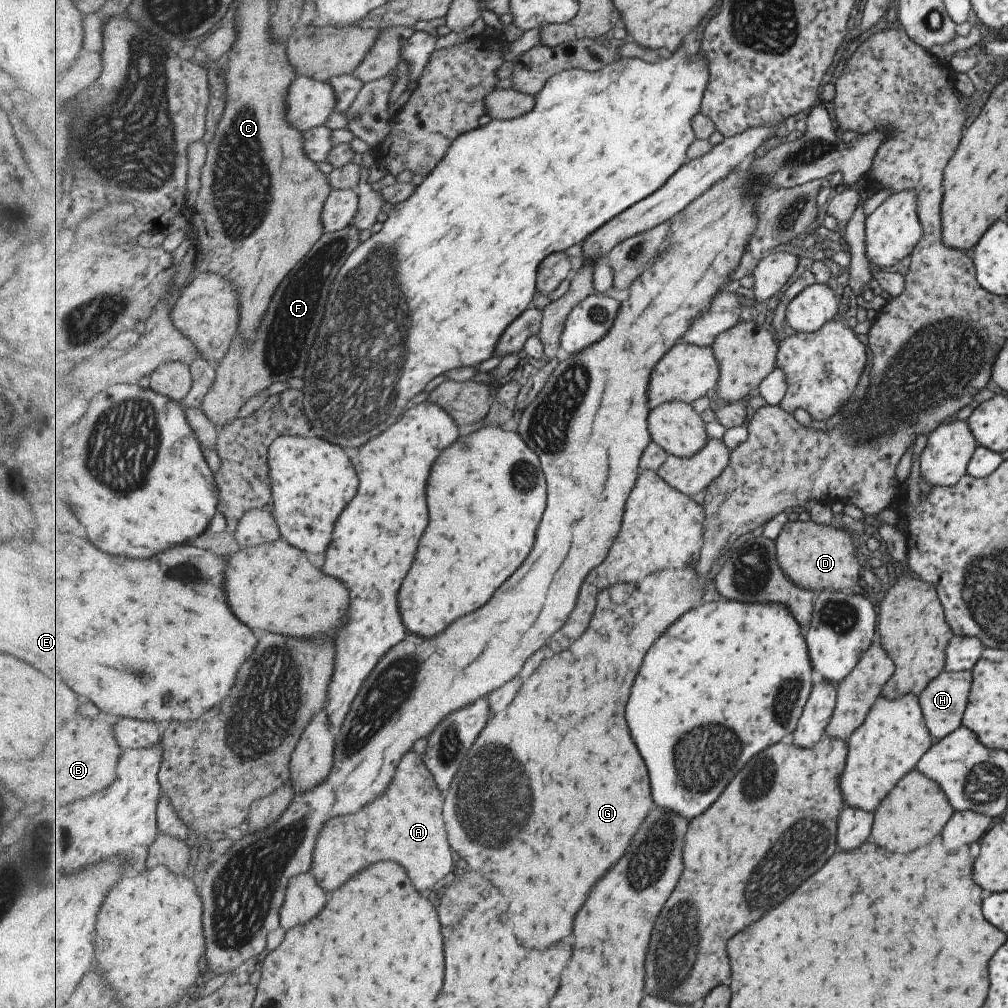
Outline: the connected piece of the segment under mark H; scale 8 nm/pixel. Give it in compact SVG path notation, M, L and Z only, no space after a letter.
M943 669L935 678L927 682L918 696L923 722L933 741L940 740L961 726L962 714L968 701L972 676L970 671L951 672Z

